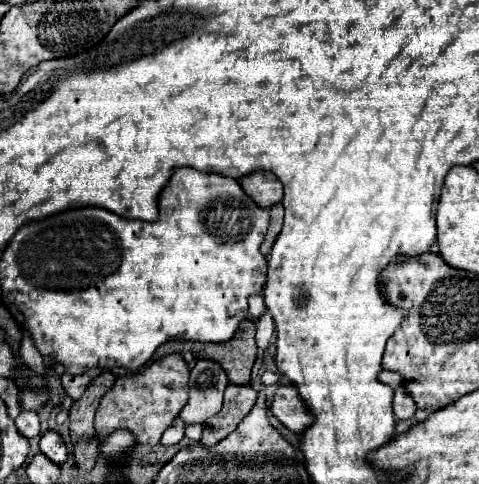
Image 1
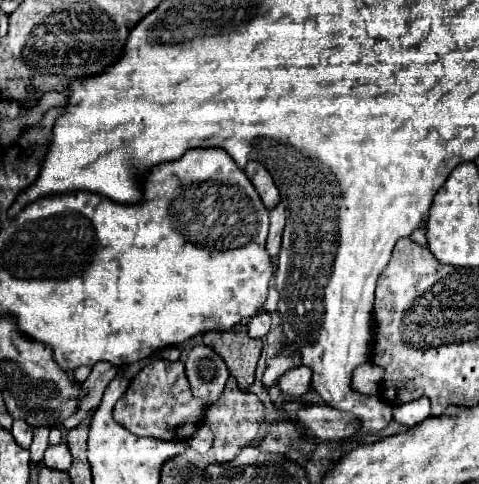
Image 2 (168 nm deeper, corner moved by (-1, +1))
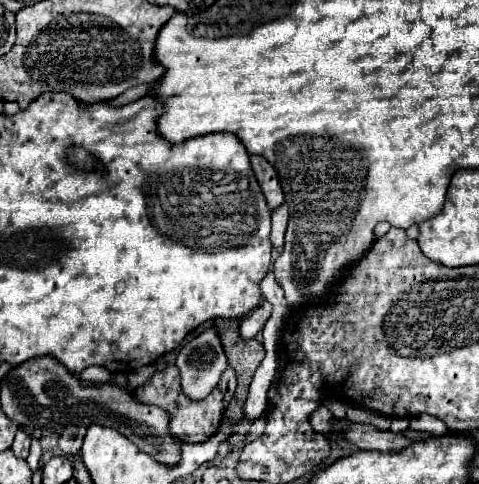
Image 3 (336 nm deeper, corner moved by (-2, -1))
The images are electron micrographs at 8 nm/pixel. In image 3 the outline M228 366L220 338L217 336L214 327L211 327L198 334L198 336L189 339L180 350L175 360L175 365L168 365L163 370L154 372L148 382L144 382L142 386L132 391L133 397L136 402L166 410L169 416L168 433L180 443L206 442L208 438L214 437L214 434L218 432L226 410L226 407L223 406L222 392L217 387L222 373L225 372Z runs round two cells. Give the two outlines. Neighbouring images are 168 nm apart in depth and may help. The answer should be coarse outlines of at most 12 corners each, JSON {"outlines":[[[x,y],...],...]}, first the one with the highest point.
{"outlines":[[[214,327],[180,350],[183,393],[204,399],[229,366]],[[179,369],[154,372],[132,393],[166,410],[168,433],[180,443],[214,437],[226,410],[217,387],[186,396]]]}

